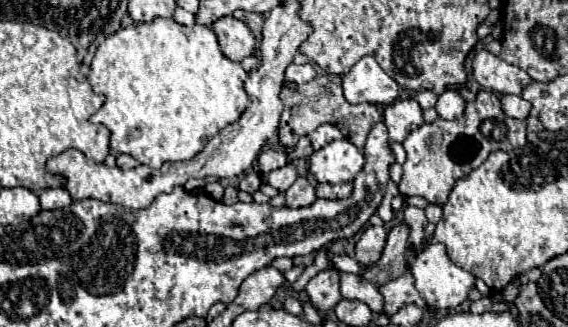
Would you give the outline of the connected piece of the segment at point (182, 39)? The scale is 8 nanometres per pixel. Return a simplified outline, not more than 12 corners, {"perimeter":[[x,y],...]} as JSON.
{"perimeter":[[132,23],[96,49],[92,123],[188,161],[248,107],[210,27]]}

